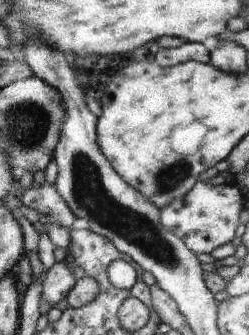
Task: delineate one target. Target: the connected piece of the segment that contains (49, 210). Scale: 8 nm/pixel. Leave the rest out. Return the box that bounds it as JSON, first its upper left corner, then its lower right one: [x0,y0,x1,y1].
[21,181,76,229]

